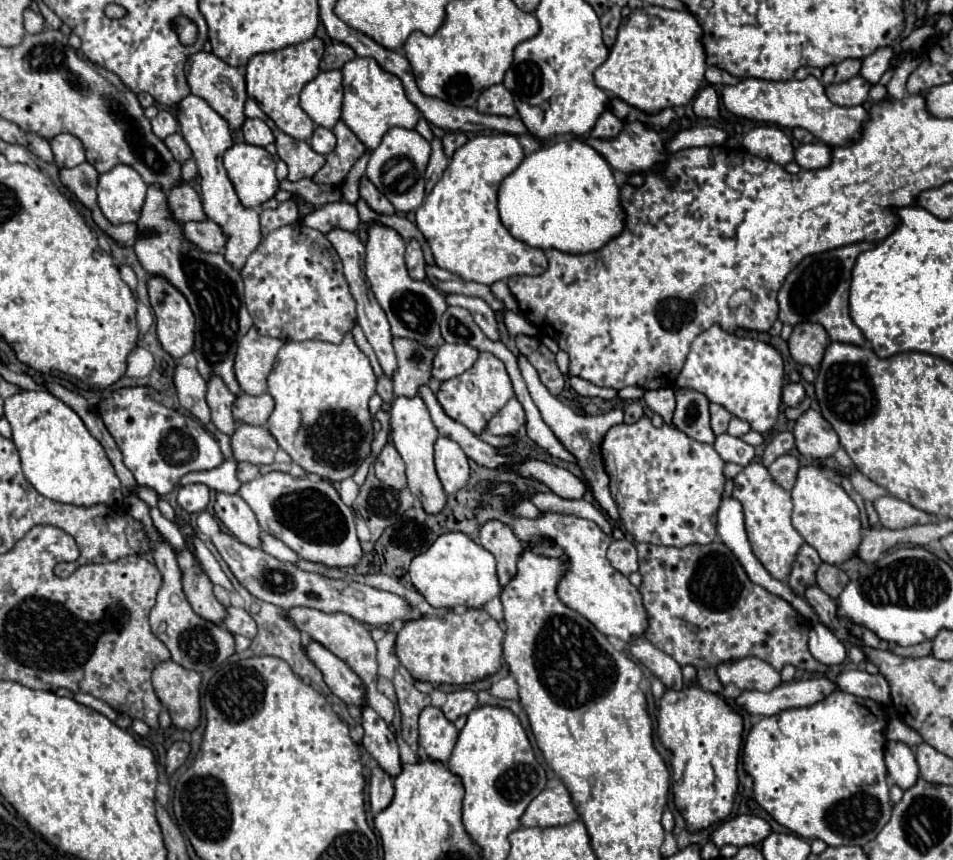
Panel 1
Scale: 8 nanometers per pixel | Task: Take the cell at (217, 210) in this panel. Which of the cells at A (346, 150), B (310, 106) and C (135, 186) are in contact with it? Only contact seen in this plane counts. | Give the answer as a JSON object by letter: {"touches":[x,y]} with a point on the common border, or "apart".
{"A":"apart","B":"apart","C":"apart"}

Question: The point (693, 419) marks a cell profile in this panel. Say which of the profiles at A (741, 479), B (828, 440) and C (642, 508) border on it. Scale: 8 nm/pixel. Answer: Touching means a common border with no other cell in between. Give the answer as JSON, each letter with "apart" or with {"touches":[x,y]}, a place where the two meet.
{"A":"apart","B":"apart","C":{"touches":[690,436]}}

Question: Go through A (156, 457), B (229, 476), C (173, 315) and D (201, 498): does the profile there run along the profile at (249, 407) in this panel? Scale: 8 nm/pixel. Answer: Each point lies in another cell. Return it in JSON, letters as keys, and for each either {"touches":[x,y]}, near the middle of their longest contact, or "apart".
{"A":"apart","B":"apart","C":"apart","D":"apart"}

